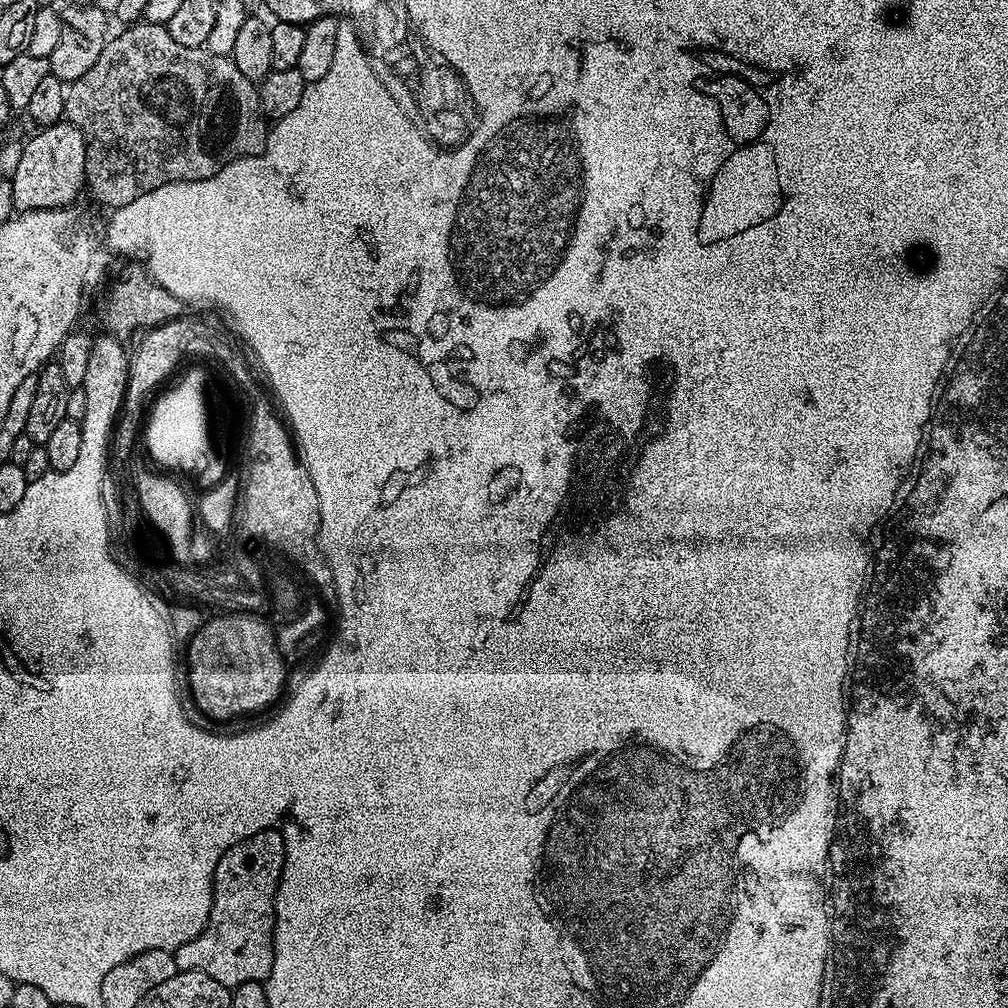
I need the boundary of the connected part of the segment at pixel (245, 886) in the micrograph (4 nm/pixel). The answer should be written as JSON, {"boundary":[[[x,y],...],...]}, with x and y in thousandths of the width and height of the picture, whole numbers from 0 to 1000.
{"boundary":[[[267,823],[265,825],[251,825],[248,831],[244,831],[239,837],[234,837],[228,843],[224,843],[224,847],[218,853],[218,858],[214,860],[214,875],[212,878],[212,888],[210,891],[210,902],[208,903],[208,911],[206,918],[199,923],[198,926],[188,935],[185,935],[180,940],[174,941],[175,959],[181,964],[199,964],[208,970],[212,970],[212,974],[223,978],[233,978],[235,976],[243,976],[249,972],[265,973],[270,955],[272,954],[272,926],[274,924],[274,914],[276,912],[276,896],[274,897],[274,884],[279,884],[280,870],[282,868],[282,855],[284,846],[282,843],[282,827],[277,823]]]}

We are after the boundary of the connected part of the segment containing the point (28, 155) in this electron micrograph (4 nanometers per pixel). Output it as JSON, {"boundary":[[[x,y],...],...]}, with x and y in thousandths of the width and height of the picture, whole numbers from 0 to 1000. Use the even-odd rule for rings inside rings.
{"boundary":[[[61,121],[49,127],[40,127],[37,135],[23,140],[22,157],[18,169],[10,176],[14,200],[20,210],[47,206],[66,206],[74,203],[75,193],[84,189],[85,141],[72,123]]]}

